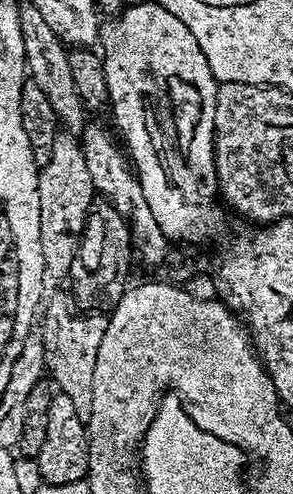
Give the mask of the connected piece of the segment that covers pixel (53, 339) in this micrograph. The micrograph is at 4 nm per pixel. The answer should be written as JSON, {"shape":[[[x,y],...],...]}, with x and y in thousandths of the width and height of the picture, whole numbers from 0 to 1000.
{"shape":[[[191,603],[147,621],[150,664],[130,676],[150,696],[160,763],[191,771],[188,787],[201,796],[239,802],[253,826],[266,826],[266,842],[297,856],[321,818],[321,737],[334,737],[334,704],[348,680],[362,680],[369,644],[341,632],[263,632],[235,605],[218,603]]]}

